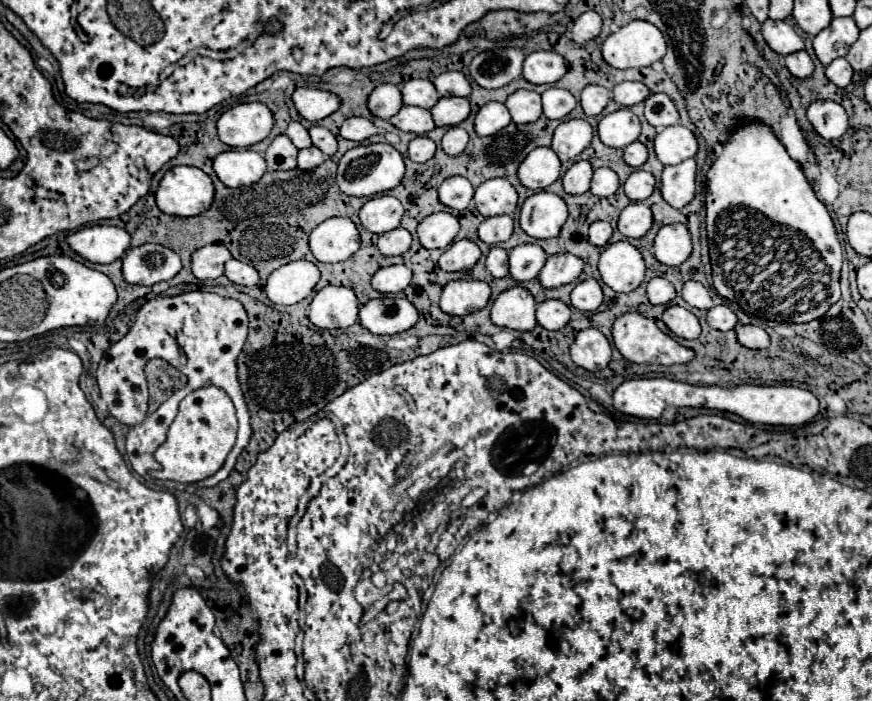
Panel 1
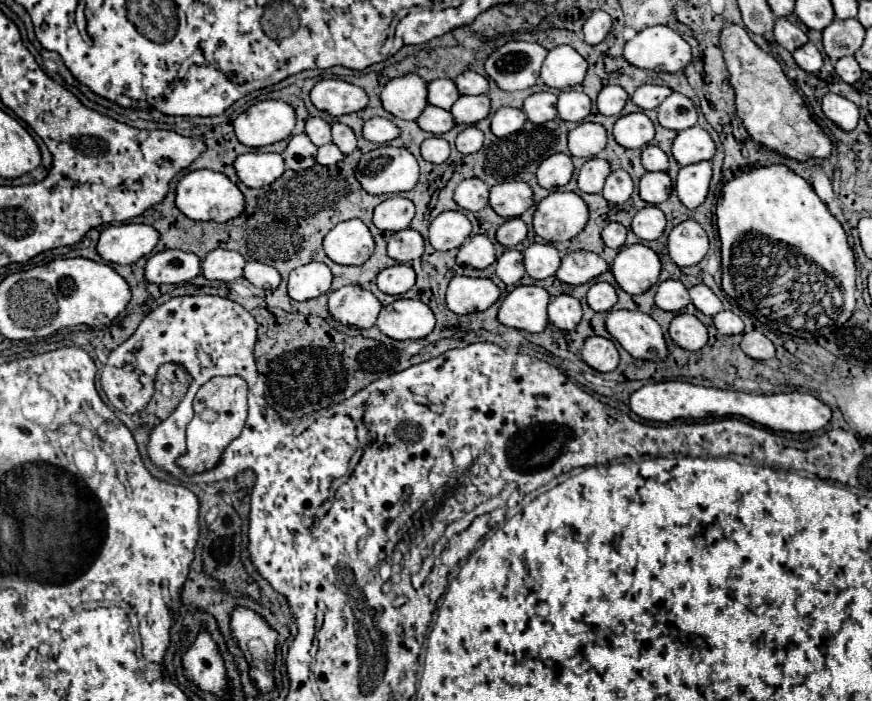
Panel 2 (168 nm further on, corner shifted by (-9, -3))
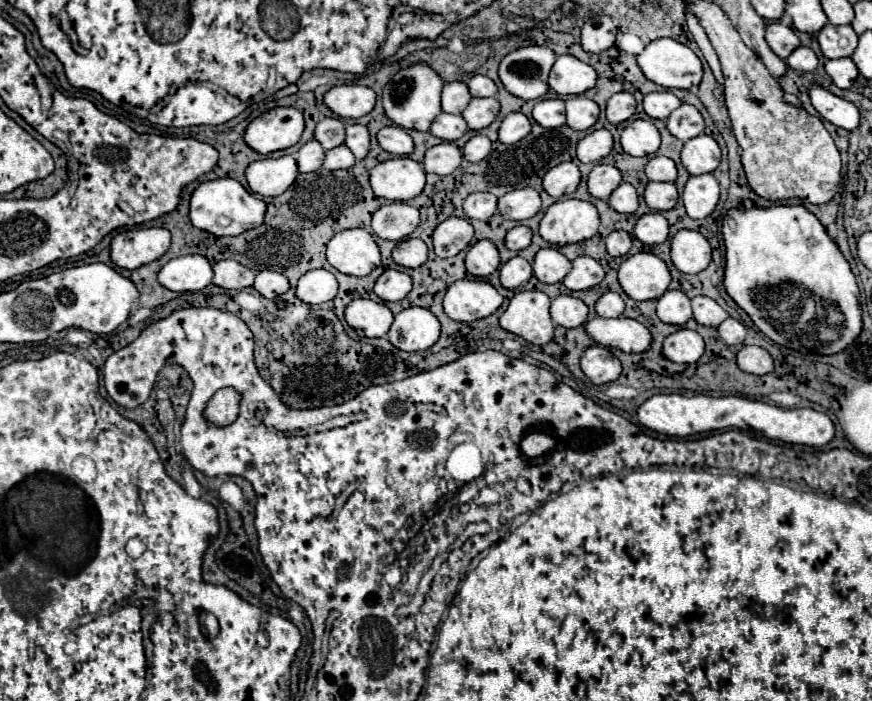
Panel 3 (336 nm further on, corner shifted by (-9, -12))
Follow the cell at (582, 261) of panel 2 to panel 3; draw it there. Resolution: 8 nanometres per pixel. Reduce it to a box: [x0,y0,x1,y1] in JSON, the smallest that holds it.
[562,256,604,290]

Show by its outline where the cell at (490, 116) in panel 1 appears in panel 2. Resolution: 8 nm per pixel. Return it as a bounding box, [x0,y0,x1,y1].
[492,107,526,137]

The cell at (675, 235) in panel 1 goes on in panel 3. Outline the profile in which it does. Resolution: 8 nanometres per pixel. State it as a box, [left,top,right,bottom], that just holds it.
[670,230,712,274]

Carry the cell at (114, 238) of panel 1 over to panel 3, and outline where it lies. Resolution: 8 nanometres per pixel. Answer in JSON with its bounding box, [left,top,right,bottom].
[110,228,170,270]

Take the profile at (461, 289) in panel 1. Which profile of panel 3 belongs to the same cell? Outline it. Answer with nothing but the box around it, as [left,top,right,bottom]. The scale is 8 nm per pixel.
[444,280,504,322]

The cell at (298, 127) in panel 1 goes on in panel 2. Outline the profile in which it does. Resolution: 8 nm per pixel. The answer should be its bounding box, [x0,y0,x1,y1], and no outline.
[306,117,332,147]

